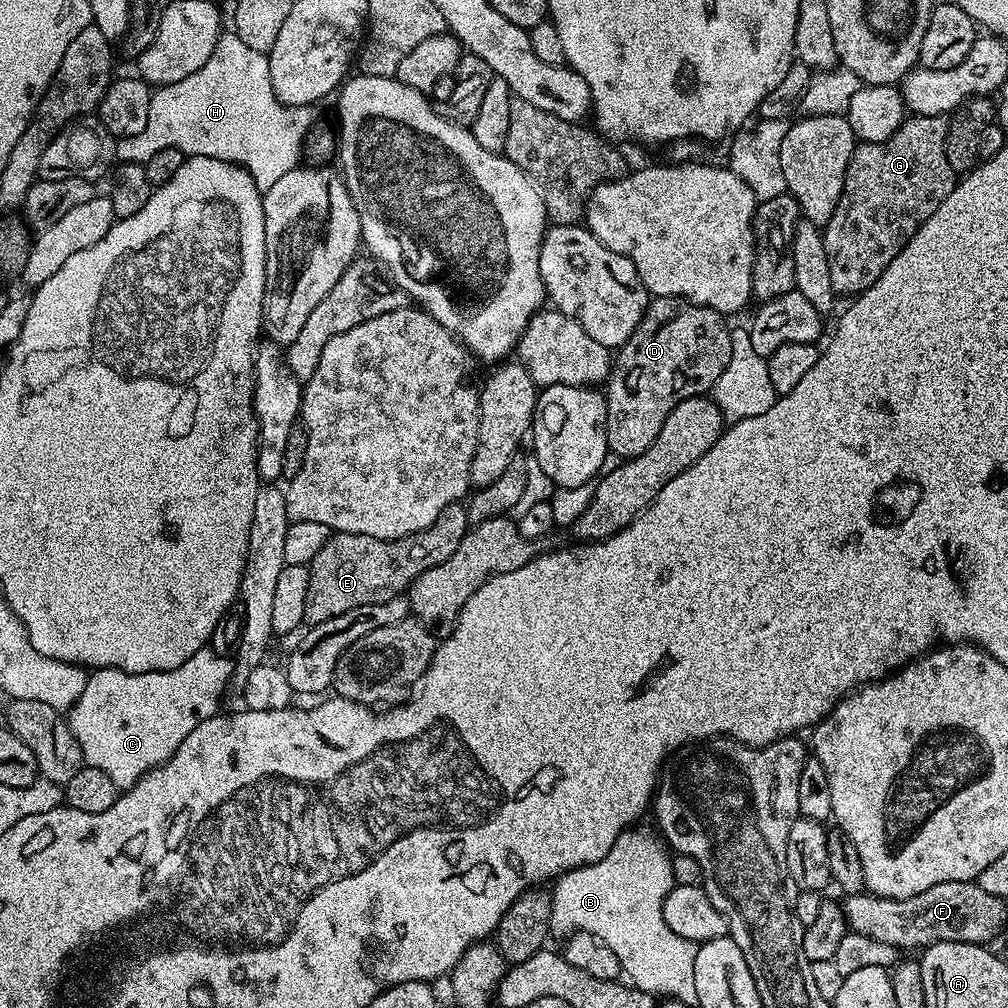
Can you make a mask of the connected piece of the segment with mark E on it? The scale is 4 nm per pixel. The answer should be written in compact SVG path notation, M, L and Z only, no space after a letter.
M463 503L451 504L438 514L434 523L425 532L415 532L397 540L370 538L366 534L350 534L337 532L329 535L326 546L314 554L309 570L309 589L306 590L305 616L309 625L321 624L330 618L338 618L338 614L346 614L346 610L354 610L354 606L370 606L381 604L390 598L407 593L408 588L430 566L438 566L458 550L458 542L468 533L468 510Z

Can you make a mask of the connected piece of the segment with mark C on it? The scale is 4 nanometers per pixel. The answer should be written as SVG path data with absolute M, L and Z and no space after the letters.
M210 646L198 650L198 654L194 654L194 658L182 662L182 666L178 666L174 670L166 670L165 672L127 672L126 670L118 670L117 668L98 668L88 672L86 690L82 690L82 698L78 698L75 706L68 709L66 719L70 730L74 734L74 738L78 742L78 746L82 750L85 765L90 768L102 770L102 774L108 775L110 782L114 782L114 786L118 790L127 790L133 788L140 781L140 778L151 770L151 768L159 768L160 765L165 764L176 753L178 746L182 746L186 734L190 734L190 730L194 730L194 726L198 726L206 718L217 715L218 709L221 707L221 705L219 706L220 699L223 698L224 691L228 688L228 683L233 683L233 680L233 661L227 656L218 654Z

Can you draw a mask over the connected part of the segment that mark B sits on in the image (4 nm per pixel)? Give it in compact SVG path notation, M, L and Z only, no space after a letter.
M640 826L629 827L628 831L616 839L614 846L610 846L606 858L565 872L551 885L551 931L564 932L563 934L579 931L598 934L598 938L602 938L602 942L606 942L606 946L610 946L610 950L618 954L623 975L635 987L657 997L681 1000L692 1006L696 1002L694 954L698 944L695 940L674 934L674 930L666 926L664 917L664 899L674 886L671 858L673 859L663 839L652 840L651 834L643 832Z

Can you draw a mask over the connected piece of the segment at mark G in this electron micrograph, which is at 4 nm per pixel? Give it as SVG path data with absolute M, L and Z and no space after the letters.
M909 115L898 126L898 130L886 142L873 144L857 143L854 154L850 158L850 166L846 166L846 178L842 186L842 194L838 198L838 206L834 206L834 214L828 224L823 225L822 235L826 246L826 258L830 262L830 282L833 293L865 292L894 262L894 258L910 242L910 238L942 206L946 194L950 194L954 183L954 173L950 162L946 162L946 130L948 116Z

